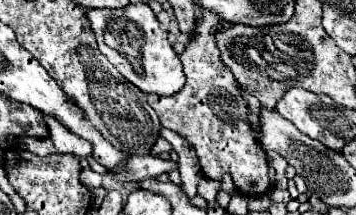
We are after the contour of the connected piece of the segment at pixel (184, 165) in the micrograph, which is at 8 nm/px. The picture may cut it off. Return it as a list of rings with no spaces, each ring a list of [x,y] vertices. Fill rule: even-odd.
[[[161,128],[159,132],[161,138],[165,138],[173,150],[178,154],[178,171],[181,174],[181,190],[191,198],[197,194],[197,186],[203,178],[201,174],[201,166],[197,164],[197,156],[191,148],[191,144],[187,140],[183,140],[179,134],[173,134],[171,130]]]

